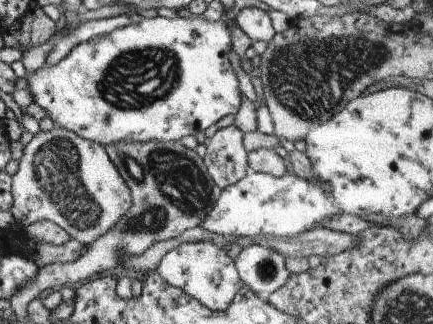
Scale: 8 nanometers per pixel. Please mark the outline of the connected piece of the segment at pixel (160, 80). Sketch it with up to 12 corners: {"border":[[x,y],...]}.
{"border":[[142,18],[28,72],[104,147],[206,131],[243,94],[228,25]]}

